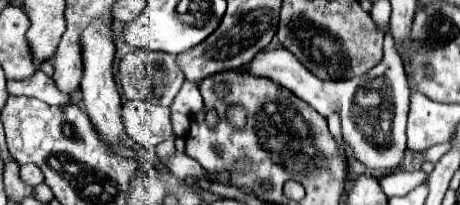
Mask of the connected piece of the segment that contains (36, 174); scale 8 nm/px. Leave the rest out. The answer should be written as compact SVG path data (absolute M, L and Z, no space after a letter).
M22 165L20 175L22 175L22 179L24 179L28 185L34 185L34 187L36 187L38 183L42 183L42 181L44 181L42 171L40 171L36 165Z

